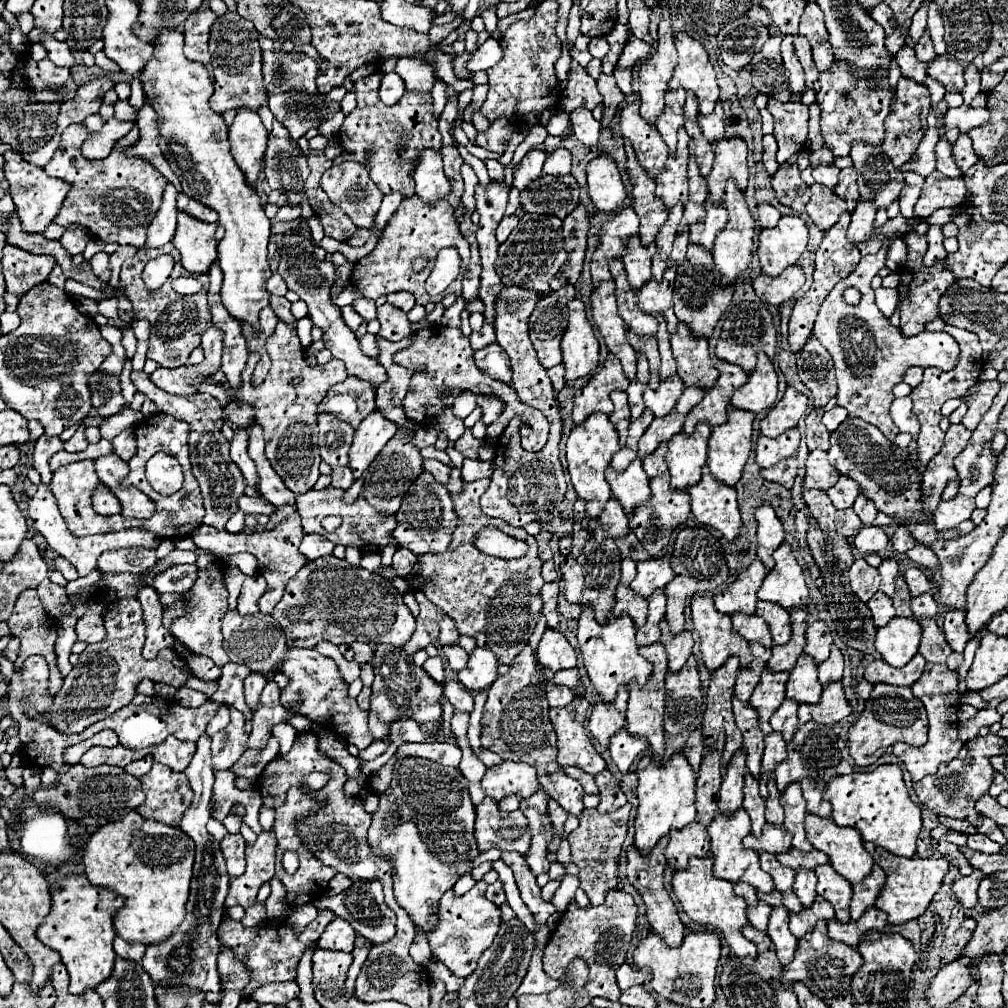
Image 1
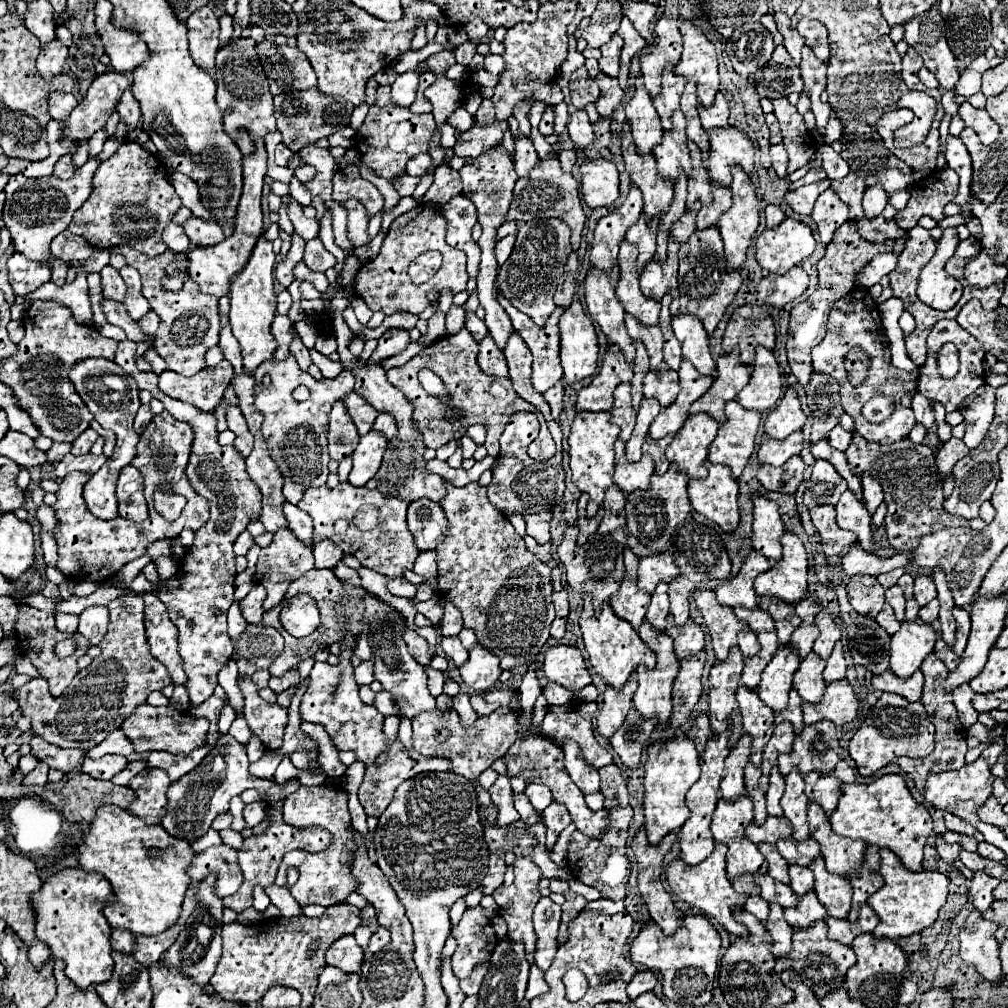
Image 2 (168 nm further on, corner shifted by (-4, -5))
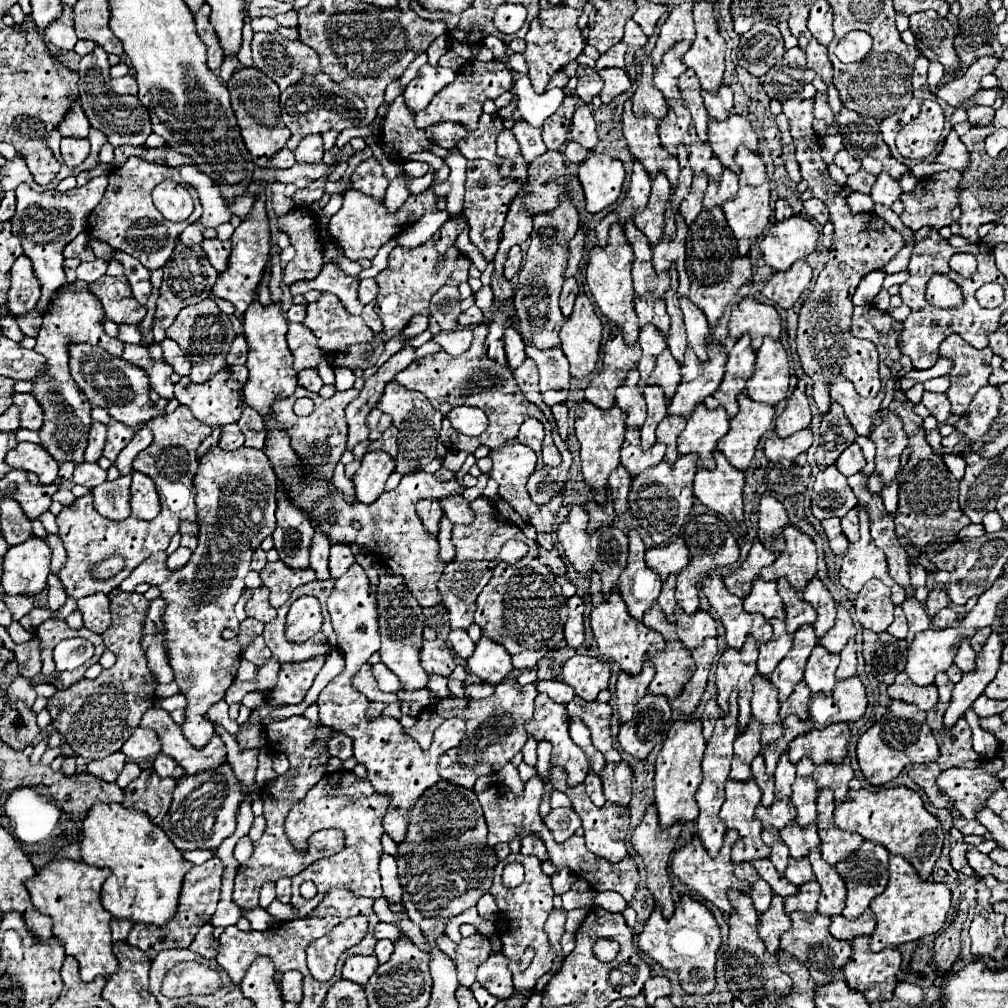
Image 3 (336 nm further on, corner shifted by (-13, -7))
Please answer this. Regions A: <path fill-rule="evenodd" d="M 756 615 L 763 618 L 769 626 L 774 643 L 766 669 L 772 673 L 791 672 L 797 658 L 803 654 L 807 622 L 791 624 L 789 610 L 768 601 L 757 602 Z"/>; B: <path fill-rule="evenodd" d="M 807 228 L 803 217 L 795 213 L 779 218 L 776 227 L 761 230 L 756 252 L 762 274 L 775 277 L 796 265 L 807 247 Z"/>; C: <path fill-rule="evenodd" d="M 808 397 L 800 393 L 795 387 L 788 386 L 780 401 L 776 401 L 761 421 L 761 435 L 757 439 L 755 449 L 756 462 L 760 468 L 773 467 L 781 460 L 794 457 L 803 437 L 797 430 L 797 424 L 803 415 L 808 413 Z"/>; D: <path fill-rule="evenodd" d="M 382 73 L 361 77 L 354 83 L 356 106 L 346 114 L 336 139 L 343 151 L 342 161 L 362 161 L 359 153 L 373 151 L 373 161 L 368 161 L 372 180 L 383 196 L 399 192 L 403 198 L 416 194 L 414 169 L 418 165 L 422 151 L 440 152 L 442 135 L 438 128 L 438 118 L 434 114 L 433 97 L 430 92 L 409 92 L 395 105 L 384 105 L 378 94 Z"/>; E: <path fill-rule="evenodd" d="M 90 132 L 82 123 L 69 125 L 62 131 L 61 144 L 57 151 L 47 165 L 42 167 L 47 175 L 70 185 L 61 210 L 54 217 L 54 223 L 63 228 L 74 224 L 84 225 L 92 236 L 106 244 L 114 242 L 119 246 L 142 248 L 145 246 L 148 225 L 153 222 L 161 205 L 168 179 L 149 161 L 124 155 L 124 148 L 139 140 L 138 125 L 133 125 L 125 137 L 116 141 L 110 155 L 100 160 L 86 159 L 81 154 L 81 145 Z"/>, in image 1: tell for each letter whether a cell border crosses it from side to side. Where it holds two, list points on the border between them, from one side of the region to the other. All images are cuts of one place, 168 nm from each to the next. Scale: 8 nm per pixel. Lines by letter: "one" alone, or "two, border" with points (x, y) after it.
A: two, border (792, 624), (789, 640), (784, 644), (774, 645)
B: one
C: two, border (796, 428), (788, 428), (781, 434), (773, 437), (761, 434)
D: one
E: one

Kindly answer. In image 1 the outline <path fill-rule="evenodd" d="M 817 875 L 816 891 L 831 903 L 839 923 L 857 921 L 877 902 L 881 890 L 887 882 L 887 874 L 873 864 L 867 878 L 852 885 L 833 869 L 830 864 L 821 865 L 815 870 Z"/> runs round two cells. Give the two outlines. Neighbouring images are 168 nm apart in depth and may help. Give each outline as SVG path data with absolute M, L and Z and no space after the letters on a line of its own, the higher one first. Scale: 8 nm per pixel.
M830 864L821 865L815 870L817 875L816 891L831 903L836 913L836 921L849 922L850 902L853 897L853 886L842 877Z
M873 864L873 868L867 878L862 883L852 885L853 897L850 902L851 920L857 921L870 907L875 905L881 890L885 887L885 882L887 882L887 874L877 864Z

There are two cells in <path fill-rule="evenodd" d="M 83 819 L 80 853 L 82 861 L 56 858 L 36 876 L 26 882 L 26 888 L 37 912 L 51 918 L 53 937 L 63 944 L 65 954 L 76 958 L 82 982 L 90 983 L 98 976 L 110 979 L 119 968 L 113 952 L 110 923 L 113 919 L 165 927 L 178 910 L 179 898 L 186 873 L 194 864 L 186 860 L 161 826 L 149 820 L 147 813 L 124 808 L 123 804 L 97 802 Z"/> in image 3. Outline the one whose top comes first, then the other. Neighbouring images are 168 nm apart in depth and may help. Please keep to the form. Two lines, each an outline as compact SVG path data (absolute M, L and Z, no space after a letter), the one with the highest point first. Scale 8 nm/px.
M97 802L94 803L92 808L90 808L90 811L82 819L83 837L80 846L82 861L84 861L86 864L89 864L89 866L106 867L110 868L111 870L110 877L106 878L104 881L101 893L102 904L104 905L105 910L110 912L110 914L113 916L113 919L130 920L132 923L147 924L148 926L153 927L165 927L166 924L171 923L178 910L184 877L186 877L188 870L195 865L184 858L183 851L176 848L176 846L172 843L172 840L166 836L166 833L162 830L161 826L154 824L149 820L147 813L126 809L124 808L123 804Z
M56 858L45 868L37 870L35 878L26 882L34 908L51 918L53 937L63 944L65 954L76 958L79 976L85 983L92 982L98 976L110 979L119 968L111 938L113 916L105 910L101 899L104 881L110 877L110 873L110 868Z

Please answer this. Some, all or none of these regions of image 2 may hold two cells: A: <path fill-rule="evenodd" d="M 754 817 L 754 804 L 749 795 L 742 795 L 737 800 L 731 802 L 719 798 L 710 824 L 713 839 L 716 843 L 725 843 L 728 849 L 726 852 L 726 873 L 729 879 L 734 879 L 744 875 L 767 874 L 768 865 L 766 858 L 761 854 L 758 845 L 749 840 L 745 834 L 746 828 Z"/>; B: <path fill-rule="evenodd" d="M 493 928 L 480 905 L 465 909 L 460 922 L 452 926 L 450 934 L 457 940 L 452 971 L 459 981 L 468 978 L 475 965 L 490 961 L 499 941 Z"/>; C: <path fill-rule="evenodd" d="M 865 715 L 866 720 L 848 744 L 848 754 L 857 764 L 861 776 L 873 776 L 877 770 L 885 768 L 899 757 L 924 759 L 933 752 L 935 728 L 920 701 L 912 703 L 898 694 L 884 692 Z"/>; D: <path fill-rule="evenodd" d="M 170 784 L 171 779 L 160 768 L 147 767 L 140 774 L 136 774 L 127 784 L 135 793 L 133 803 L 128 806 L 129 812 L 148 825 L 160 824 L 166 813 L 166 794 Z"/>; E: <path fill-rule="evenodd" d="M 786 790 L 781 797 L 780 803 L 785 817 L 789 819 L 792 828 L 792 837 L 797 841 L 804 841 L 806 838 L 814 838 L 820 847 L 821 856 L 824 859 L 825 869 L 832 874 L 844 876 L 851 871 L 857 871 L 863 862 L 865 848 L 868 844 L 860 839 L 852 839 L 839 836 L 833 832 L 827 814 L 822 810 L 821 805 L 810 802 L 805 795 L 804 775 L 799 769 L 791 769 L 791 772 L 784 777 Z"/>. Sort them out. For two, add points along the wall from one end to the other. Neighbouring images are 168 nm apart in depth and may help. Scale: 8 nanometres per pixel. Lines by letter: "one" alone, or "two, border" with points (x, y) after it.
A: one
B: one
C: one
D: one
E: two, border (810, 802), (807, 805), (806, 816), (810, 836)

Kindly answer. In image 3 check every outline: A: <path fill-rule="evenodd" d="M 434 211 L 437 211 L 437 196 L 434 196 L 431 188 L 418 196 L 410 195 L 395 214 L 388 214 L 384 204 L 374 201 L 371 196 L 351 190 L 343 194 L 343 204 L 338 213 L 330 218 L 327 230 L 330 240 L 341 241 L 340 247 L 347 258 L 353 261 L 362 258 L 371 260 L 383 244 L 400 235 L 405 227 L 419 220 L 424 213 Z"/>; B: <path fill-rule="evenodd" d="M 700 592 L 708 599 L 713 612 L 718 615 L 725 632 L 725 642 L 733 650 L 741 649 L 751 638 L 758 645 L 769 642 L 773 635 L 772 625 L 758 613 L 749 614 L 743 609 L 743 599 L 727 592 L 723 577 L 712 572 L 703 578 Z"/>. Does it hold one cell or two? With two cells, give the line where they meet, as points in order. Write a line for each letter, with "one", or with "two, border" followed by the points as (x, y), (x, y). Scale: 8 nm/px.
A: one
B: one

